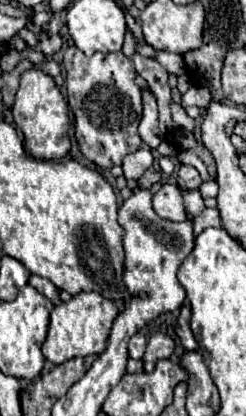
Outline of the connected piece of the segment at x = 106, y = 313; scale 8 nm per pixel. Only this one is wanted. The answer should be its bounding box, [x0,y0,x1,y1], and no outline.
[42,292,120,364]

